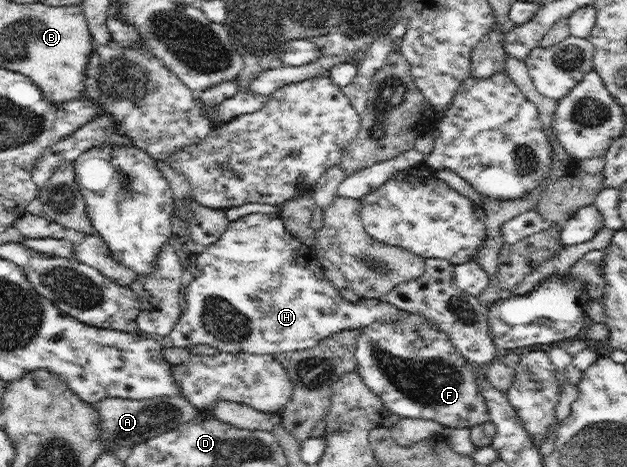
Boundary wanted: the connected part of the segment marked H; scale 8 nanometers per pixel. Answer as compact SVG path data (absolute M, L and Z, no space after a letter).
M251 213L231 221L216 243L196 255L198 274L185 291L186 310L168 337L174 347L190 348L203 343L224 353L276 354L306 350L340 330L357 330L371 323L389 323L401 319L403 310L382 299L361 297L356 303L343 299L341 292L324 278L321 261L313 247L294 237L278 214Z

